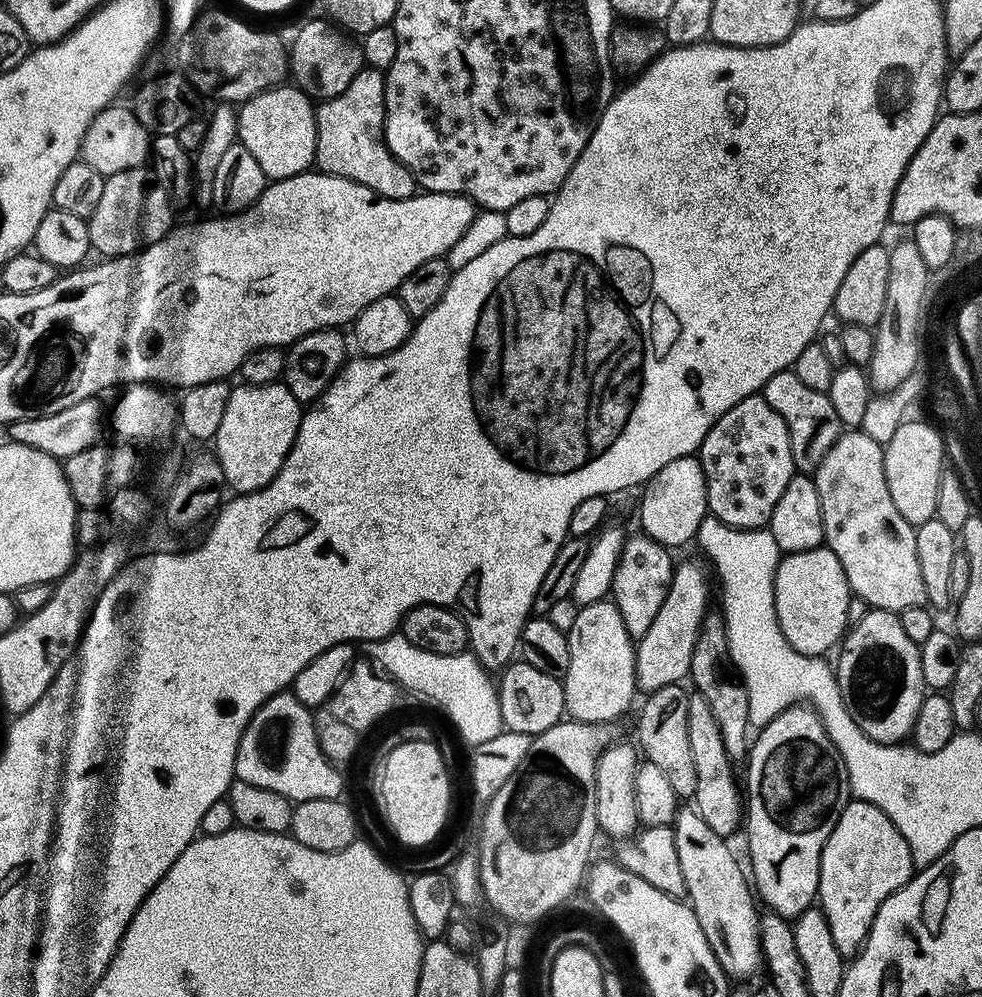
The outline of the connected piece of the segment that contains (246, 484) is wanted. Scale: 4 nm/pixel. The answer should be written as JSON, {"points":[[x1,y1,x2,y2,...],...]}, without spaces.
{"points":[[245,384,233,387,230,392,230,402,226,402,226,415,222,417,222,426,218,426,218,434,214,441,214,453,224,471,224,483,236,494,256,492,266,487,276,477,278,470,282,470,282,462,290,454,294,446,294,438,300,429,302,405,290,394,290,390,283,384]]}

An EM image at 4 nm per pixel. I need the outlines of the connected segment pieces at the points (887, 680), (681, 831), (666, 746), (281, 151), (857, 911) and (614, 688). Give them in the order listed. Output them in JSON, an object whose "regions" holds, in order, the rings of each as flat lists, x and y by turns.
{"regions":[[[869,610,862,622,851,625,839,645,840,661,835,661,836,681,850,718,874,742,899,744,912,735,914,718,922,706,926,689,922,678,920,645,910,642,902,631,899,615]],[[691,807,677,811,674,831,682,885,688,891,686,900,698,918,698,926,702,926,702,934,706,934,706,942,710,942,710,950,714,950,718,962,733,981,750,979,762,968,761,913,756,912,758,904,745,869,744,872,740,869,735,854,728,849,729,841,714,834]],[[679,683,662,686,643,697,644,705,641,706,640,717,636,720,635,743,643,759,658,766,658,770,666,774,666,779,670,781,670,786,674,786,677,797,692,798,696,795,697,775,694,774,694,758,690,751,690,734,686,731,689,693,683,692,680,687]],[[277,86,259,92,239,105,239,143,254,154,269,181,294,178,309,171,316,162,316,109,308,93,298,86]],[[849,799,830,838,826,838,820,859,818,907,823,910,834,937,834,946,846,958,859,952,870,926,886,898,903,888,914,875,910,846,900,831,865,800]],[[605,598,594,602,593,604,585,604,579,609,580,613,572,620,572,625,567,625,566,635,568,638,568,645,570,646,570,666,566,670,566,674,562,677,564,686,564,711,571,719,581,720,583,724,608,724,613,722,618,716,622,715,624,711,632,704,632,699,638,696,638,689,636,686,636,650,632,635,626,630,626,626,622,622,622,614,618,610,618,606,613,604,611,599]]]}

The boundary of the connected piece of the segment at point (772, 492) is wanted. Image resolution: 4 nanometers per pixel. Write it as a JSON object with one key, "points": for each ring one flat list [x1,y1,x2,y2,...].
{"points":[[762,394,742,398,742,402,730,406,730,410,710,426,706,438,700,443,698,459,706,474,709,513,734,528,763,529,771,525,778,498,782,498,786,486,790,486,790,478,797,475,786,422,782,422,782,414,777,414]]}

